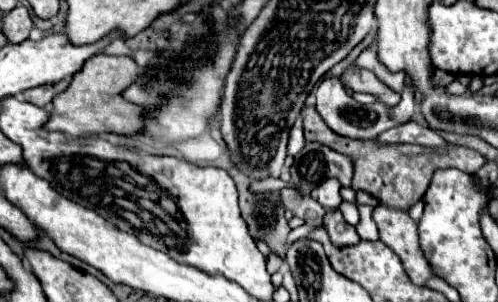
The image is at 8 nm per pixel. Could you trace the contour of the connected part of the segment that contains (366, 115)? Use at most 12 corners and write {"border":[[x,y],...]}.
{"border":[[338,77],[316,89],[316,111],[338,135],[376,139],[414,117],[412,85],[402,101],[360,105]]}

